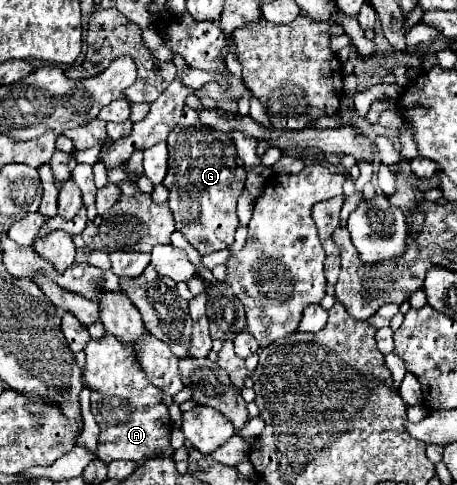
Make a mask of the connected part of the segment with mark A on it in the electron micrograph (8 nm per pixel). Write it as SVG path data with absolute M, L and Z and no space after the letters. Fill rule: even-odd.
M105 335L99 341L91 339L85 347L85 353L87 361L83 381L91 389L91 413L101 427L97 457L103 463L111 463L115 459L131 459L139 463L145 457L171 459L173 447L169 443L169 405L173 403L173 397L165 395L161 389L147 381L145 373L135 363L133 349L121 345L113 335Z

